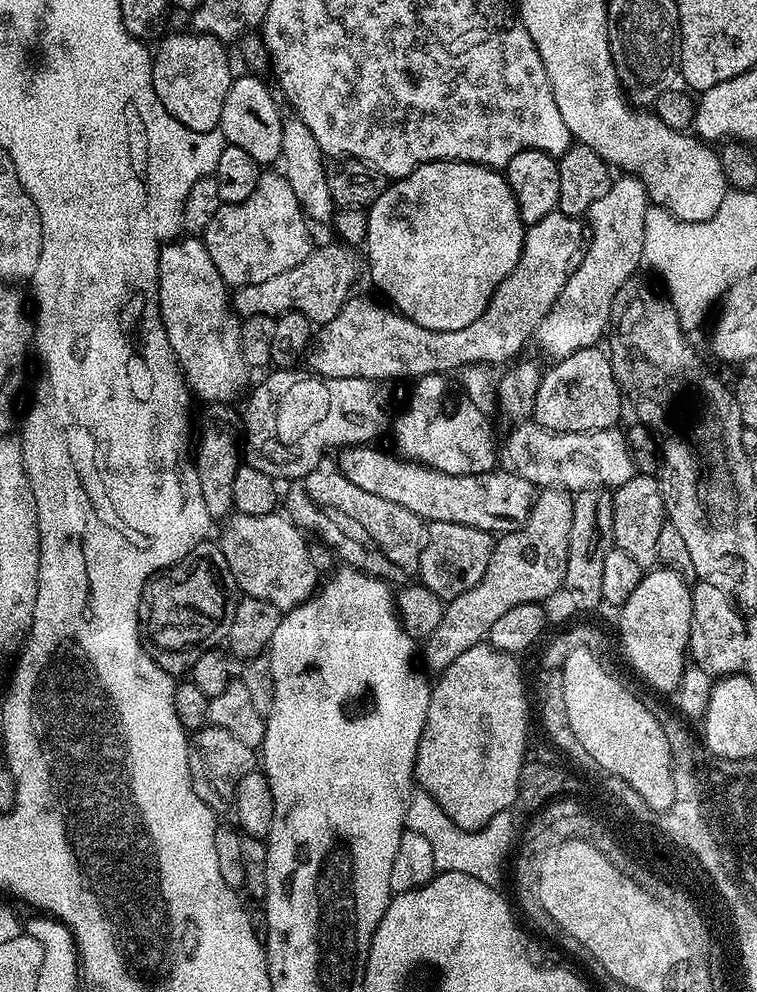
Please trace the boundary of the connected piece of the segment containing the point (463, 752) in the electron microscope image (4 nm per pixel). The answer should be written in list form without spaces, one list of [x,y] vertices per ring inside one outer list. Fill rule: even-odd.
[[[487,642],[475,644],[474,646],[470,646],[470,650],[466,650],[466,654],[462,654],[459,658],[454,658],[454,662],[450,662],[450,666],[447,670],[439,673],[432,684],[432,697],[430,698],[430,706],[426,714],[426,726],[422,730],[422,738],[420,739],[418,754],[416,755],[416,774],[414,780],[423,791],[429,792],[432,795],[438,802],[438,806],[442,806],[444,813],[448,815],[457,826],[467,832],[474,832],[477,828],[485,828],[490,822],[490,818],[494,818],[499,812],[509,811],[509,809],[515,805],[516,795],[520,789],[520,775],[525,765],[520,761],[520,754],[523,748],[523,689],[526,686],[526,680],[524,680],[523,674],[520,673],[520,664],[516,660],[519,659],[517,659],[513,653],[500,652]]]

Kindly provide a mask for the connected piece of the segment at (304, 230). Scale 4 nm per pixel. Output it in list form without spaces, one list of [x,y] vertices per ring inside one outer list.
[[[261,171],[258,178],[258,186],[246,202],[237,204],[221,203],[219,210],[210,218],[206,230],[202,233],[204,249],[210,254],[210,262],[218,270],[218,274],[224,279],[225,284],[233,289],[242,288],[246,284],[261,284],[270,278],[278,278],[286,270],[294,270],[314,251],[312,244],[312,232],[310,221],[304,215],[294,190],[290,190],[290,182],[279,171]]]

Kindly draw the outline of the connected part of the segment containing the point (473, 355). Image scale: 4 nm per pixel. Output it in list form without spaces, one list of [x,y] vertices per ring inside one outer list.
[[[557,210],[546,214],[542,222],[527,225],[524,233],[524,253],[520,255],[518,266],[497,286],[496,293],[486,306],[484,316],[478,318],[478,322],[466,326],[466,330],[426,330],[426,326],[418,326],[418,322],[406,318],[387,303],[379,304],[368,296],[353,295],[344,303],[342,310],[338,310],[338,314],[330,318],[330,322],[319,325],[307,353],[307,367],[326,378],[370,378],[393,382],[392,380],[400,380],[403,376],[419,378],[431,372],[448,374],[451,368],[467,369],[474,364],[507,365],[515,361],[521,355],[519,352],[527,346],[528,340],[530,344],[535,337],[546,314],[550,314],[558,294],[562,294],[566,282],[572,277],[572,269],[579,264],[585,247],[586,224],[583,219],[567,216]]]

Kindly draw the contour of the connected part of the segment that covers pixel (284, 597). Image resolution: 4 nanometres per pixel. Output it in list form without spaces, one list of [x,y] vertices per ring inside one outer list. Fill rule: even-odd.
[[[233,511],[223,521],[218,543],[234,574],[237,589],[245,596],[262,598],[282,610],[306,602],[318,587],[316,564],[308,553],[305,533],[279,511],[270,514],[242,514]]]

